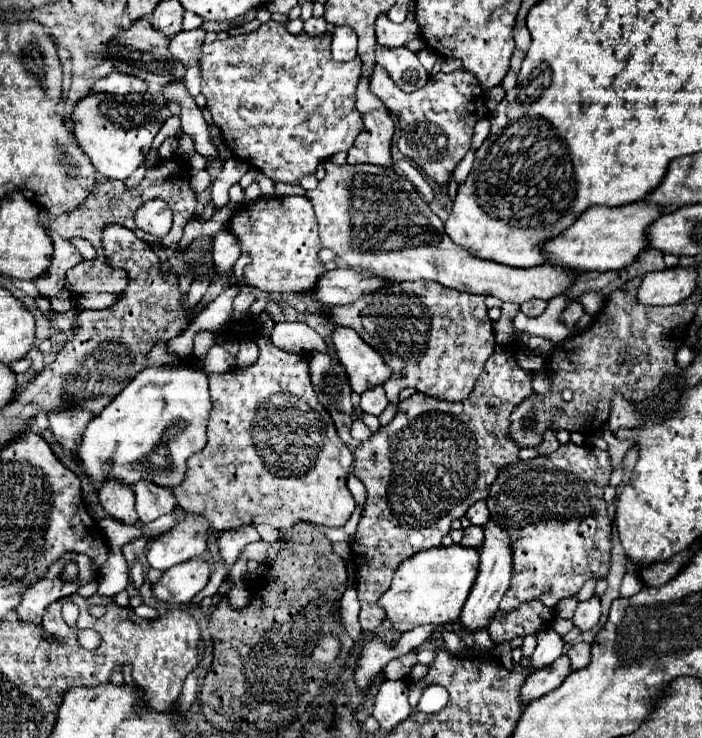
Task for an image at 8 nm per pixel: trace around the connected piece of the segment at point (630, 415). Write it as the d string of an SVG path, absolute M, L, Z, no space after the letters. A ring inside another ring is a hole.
M615 392L607 426L613 432L617 432L617 428L639 428L643 424L645 424L645 420L639 418L639 414L635 412L635 406L631 402L627 402L621 392Z

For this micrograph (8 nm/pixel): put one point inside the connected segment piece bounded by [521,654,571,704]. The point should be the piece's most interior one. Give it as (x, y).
(544, 680)

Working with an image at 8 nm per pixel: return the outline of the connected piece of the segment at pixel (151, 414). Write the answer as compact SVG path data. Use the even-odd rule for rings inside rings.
M191 364L145 368L99 416L89 422L77 450L77 458L83 462L95 488L99 488L105 478L121 478L121 482L129 484L149 478L159 486L177 486L185 472L185 460L203 450L207 444L207 420L211 408L213 404L209 398L207 376L201 368Z

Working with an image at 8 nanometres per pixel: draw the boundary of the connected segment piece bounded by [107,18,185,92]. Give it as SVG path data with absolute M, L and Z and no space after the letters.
M139 18L139 20L133 20L131 26L121 28L119 34L109 42L107 58L111 60L115 70L133 74L133 76L141 76L143 80L147 80L149 92L161 92L161 86L165 86L165 82L183 78L183 74L185 74L181 62L177 62L169 54L167 42L169 42L169 38L163 34L157 34L157 30L153 30L153 26L147 24L147 18Z

